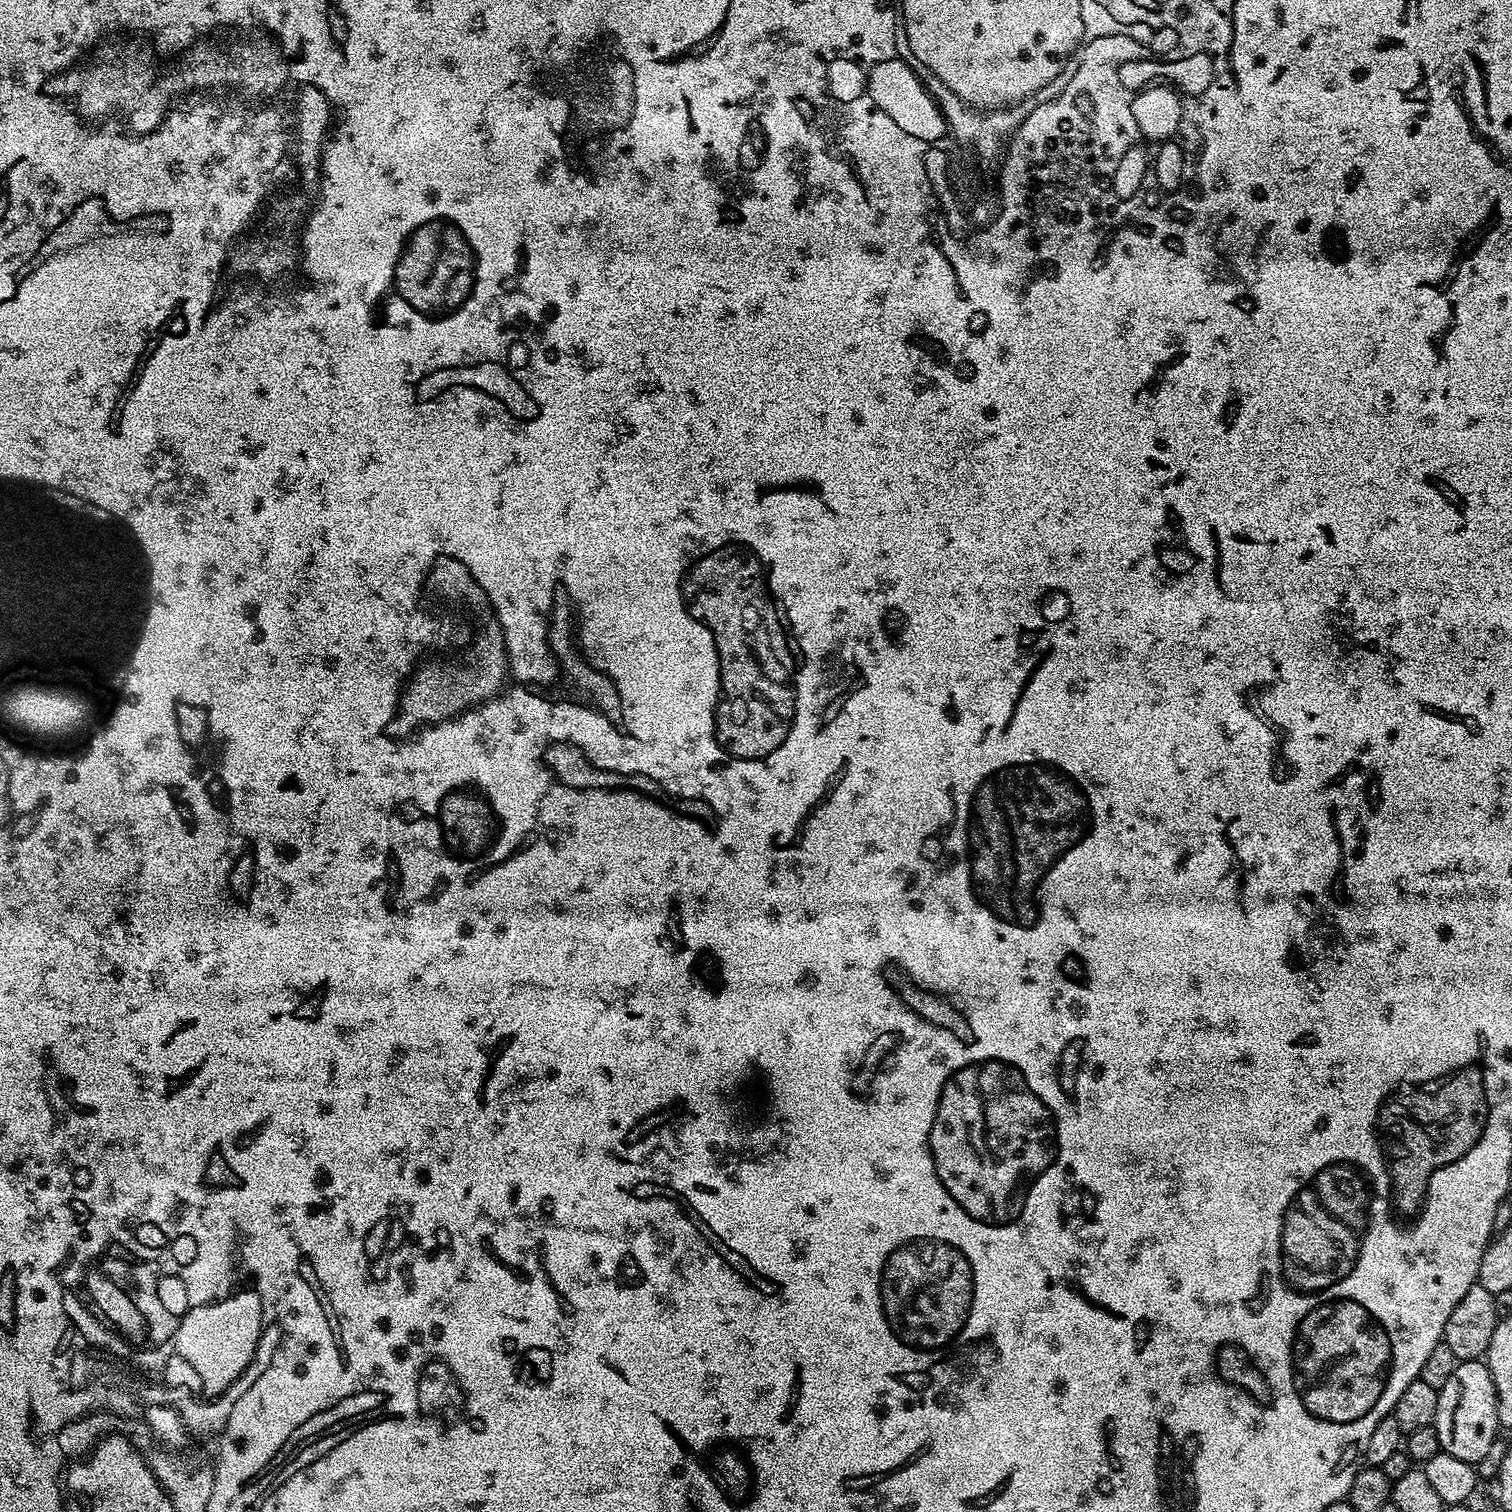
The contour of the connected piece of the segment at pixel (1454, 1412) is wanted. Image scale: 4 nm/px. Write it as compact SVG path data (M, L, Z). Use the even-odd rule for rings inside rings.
M1483 1359L1459 1361L1453 1376L1438 1391L1440 1397L1434 1427L1440 1447L1454 1454L1454 1458L1462 1458L1462 1462L1475 1466L1496 1444L1496 1432L1501 1431L1494 1378L1490 1378L1487 1363Z

